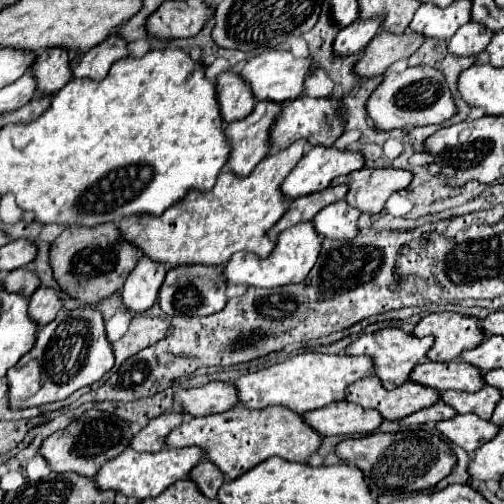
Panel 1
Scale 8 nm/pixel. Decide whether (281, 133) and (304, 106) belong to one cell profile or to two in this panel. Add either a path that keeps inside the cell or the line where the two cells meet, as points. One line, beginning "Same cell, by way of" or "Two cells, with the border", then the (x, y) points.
Same cell, by way of (293, 121)

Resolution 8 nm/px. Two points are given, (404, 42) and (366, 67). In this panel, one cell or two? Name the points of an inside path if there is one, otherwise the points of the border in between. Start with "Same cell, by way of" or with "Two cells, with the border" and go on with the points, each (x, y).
Same cell, by way of (374, 66)

